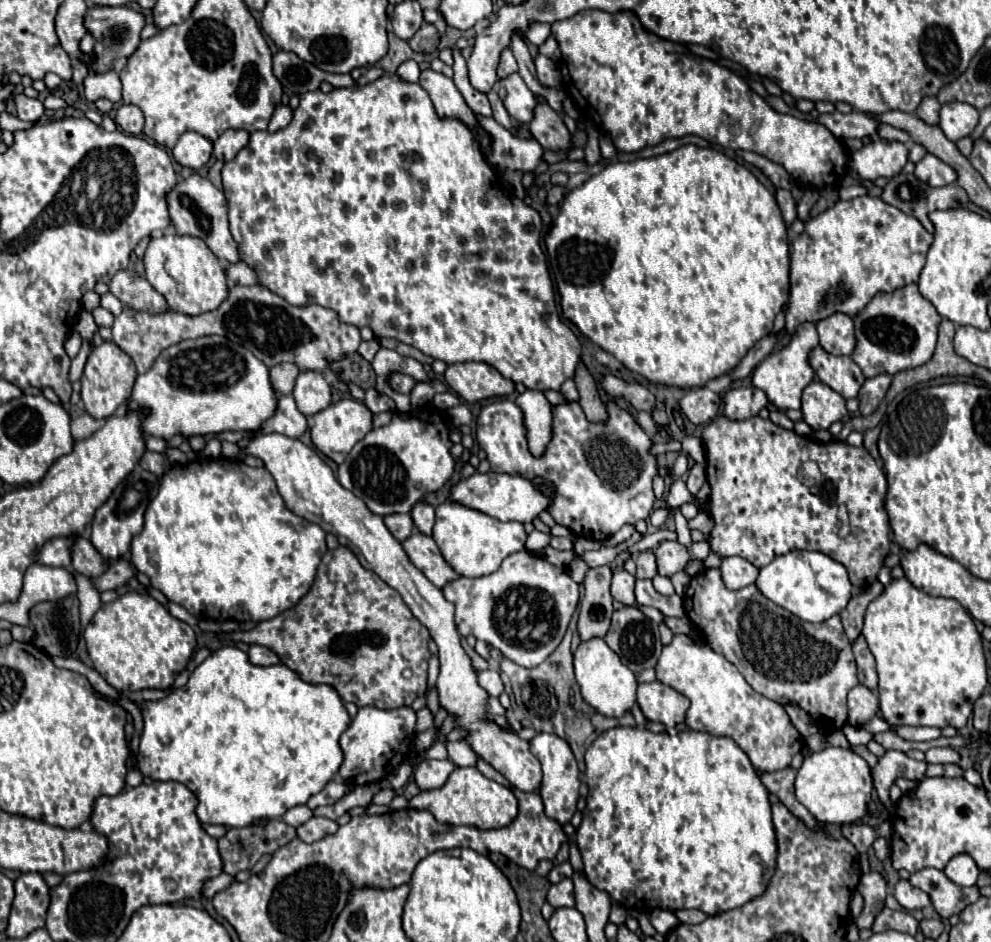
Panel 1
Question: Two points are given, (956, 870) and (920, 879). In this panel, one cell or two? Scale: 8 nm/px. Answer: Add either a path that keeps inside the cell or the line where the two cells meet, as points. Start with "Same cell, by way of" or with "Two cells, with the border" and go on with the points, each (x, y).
Two cells, with the border (943, 871), (947, 875), (947, 878), (951, 880), (951, 882), (955, 882), (955, 884), (958, 884), (959, 886), (971, 887), (977, 885)

